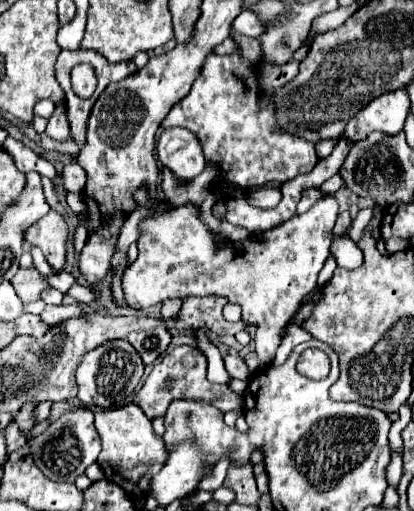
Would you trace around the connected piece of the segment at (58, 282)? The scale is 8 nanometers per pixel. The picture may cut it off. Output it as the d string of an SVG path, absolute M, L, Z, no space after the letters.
M59 272L59 274L55 274L55 276L49 276L47 278L49 282L49 286L53 286L53 288L57 288L57 290L61 290L61 292L67 292L69 290L69 286L75 282L75 278L71 276L71 274L67 274L67 272Z

